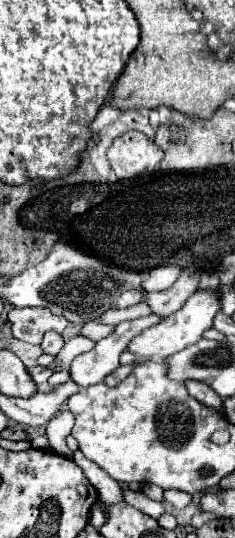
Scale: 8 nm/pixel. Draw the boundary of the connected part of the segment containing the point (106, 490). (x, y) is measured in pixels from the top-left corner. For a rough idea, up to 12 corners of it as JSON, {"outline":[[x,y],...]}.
{"outline":[[73,454],[105,504],[125,502],[121,486],[81,454]]}

